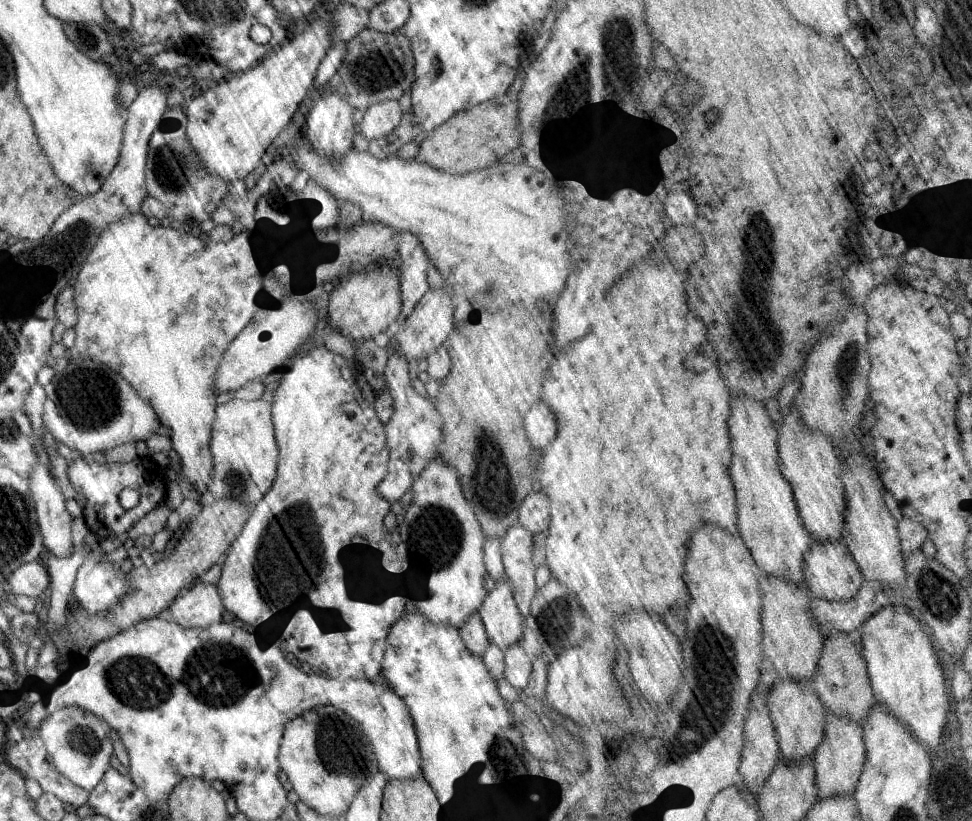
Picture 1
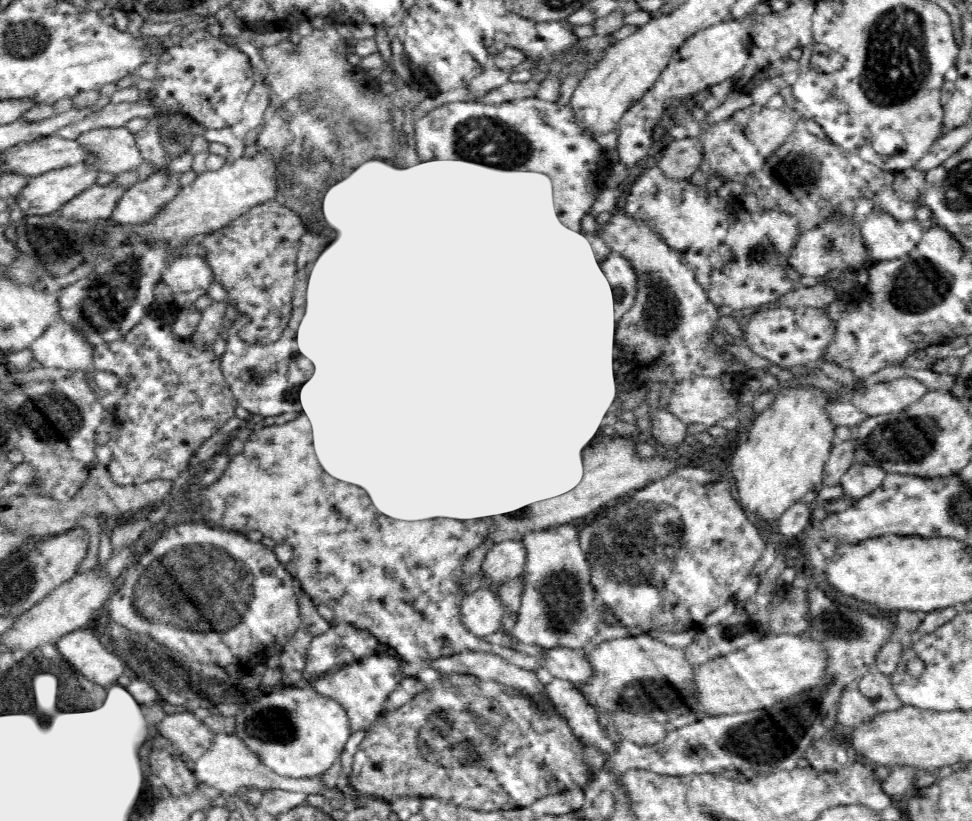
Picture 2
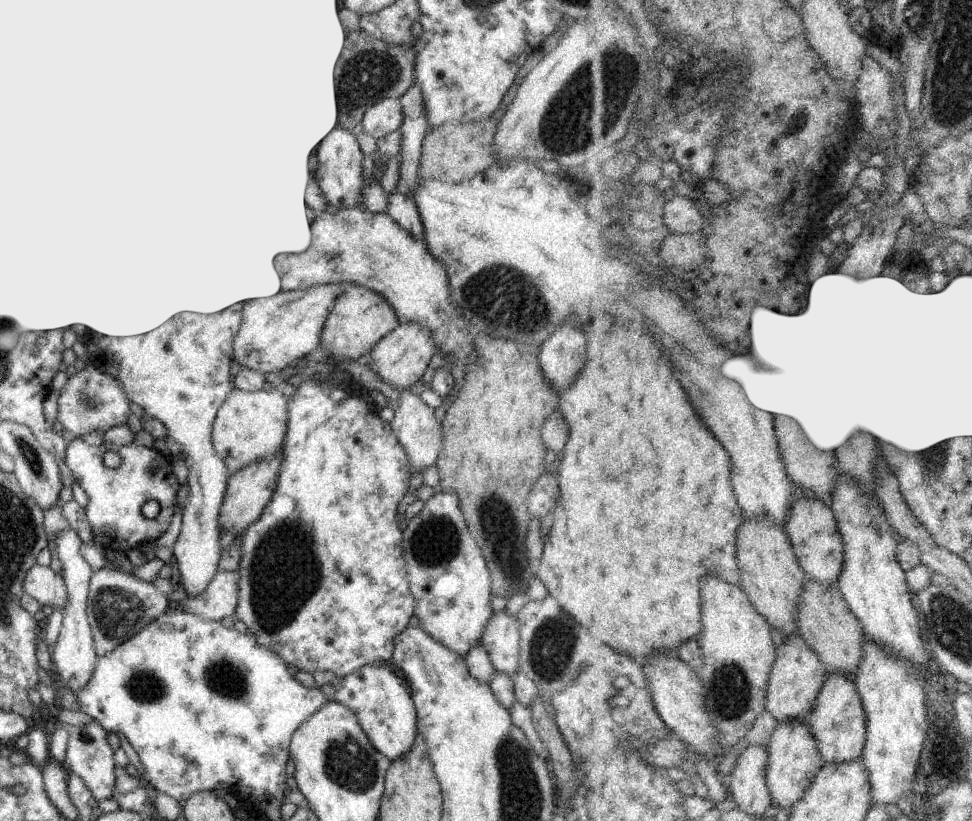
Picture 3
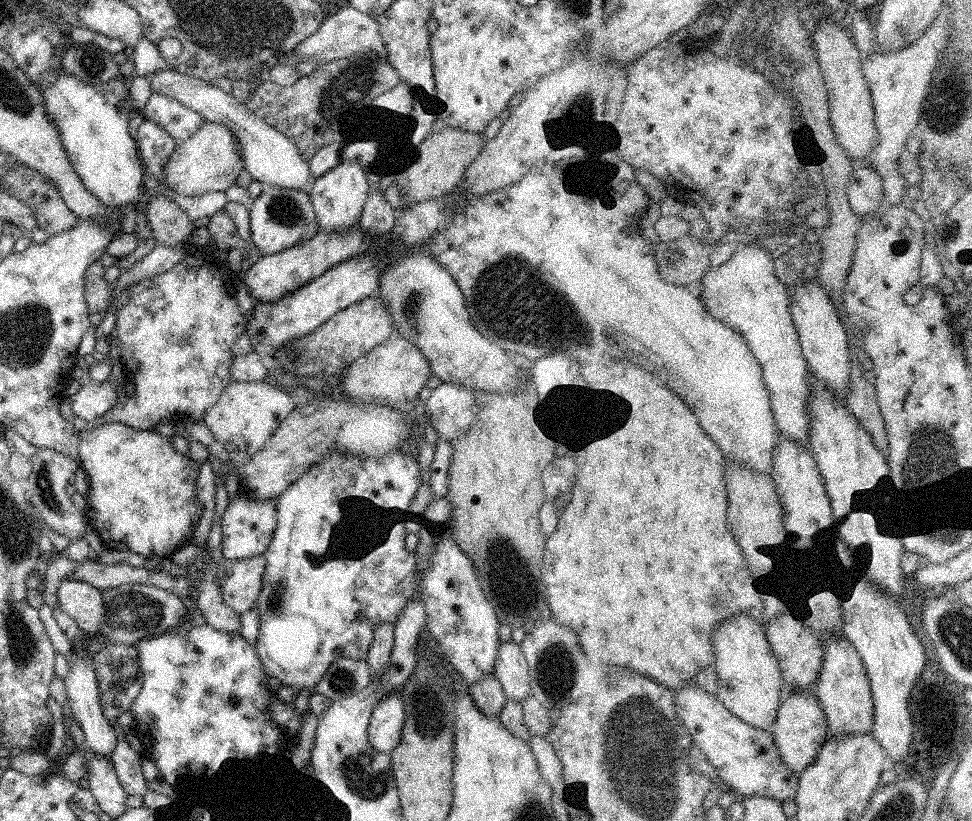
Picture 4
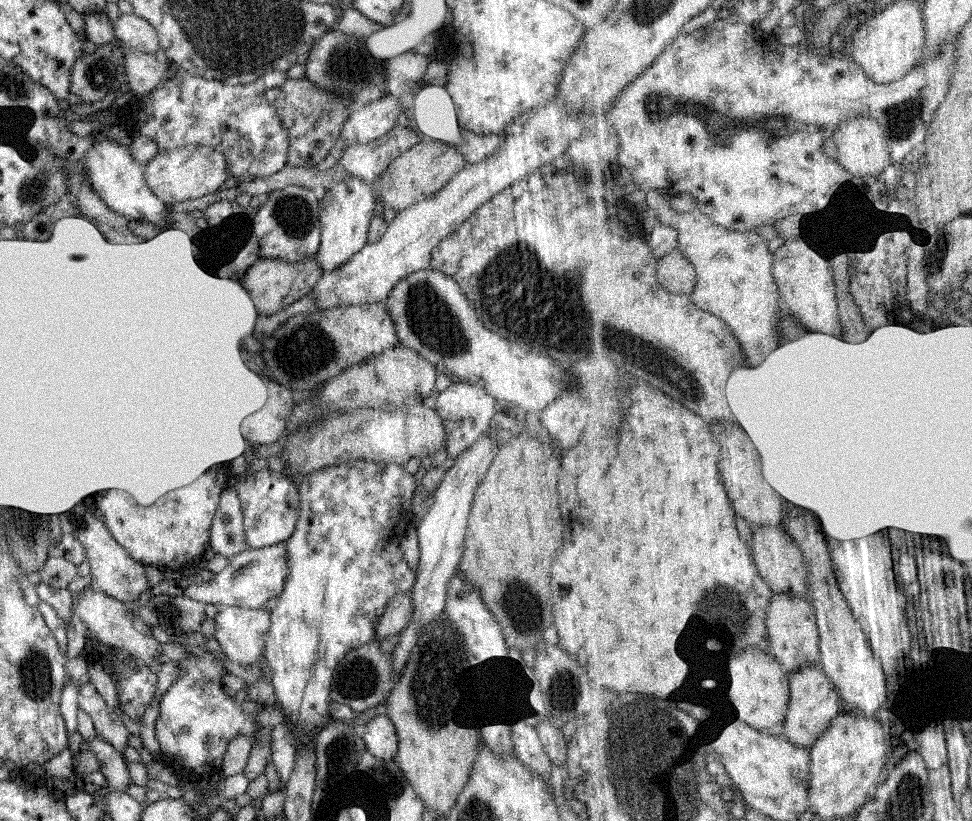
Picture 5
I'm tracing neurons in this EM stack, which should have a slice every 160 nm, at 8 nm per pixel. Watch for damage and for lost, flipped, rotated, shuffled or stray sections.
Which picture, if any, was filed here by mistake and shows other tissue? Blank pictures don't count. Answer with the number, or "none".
2

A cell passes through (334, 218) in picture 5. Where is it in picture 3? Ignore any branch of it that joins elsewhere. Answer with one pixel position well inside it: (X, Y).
(338, 174)

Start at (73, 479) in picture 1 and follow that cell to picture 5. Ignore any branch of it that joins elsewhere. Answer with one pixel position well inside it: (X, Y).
(160, 511)

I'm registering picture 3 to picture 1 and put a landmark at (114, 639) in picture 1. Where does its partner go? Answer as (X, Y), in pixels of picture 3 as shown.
(114, 639)

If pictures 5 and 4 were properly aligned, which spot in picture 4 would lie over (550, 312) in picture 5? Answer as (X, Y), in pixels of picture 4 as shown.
(550, 312)

